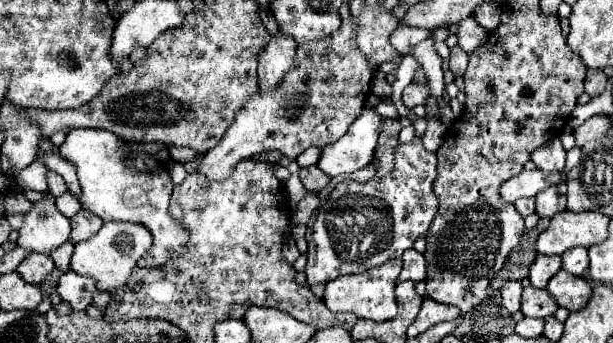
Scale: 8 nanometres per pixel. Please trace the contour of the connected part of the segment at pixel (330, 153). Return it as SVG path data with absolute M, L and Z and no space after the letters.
M365 107L339 141L323 147L317 167L321 167L321 171L329 177L355 173L367 167L373 161L379 143L381 123L383 117L373 107Z

